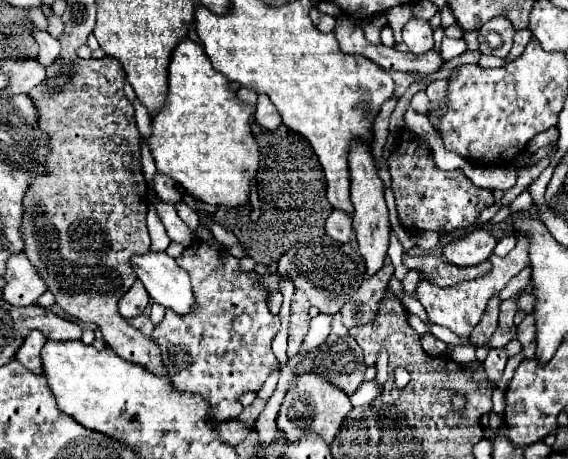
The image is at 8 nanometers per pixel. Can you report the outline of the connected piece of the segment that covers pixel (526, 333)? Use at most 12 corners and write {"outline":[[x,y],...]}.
{"outline":[[528,314],[518,326],[526,358],[536,354],[536,322]]}

